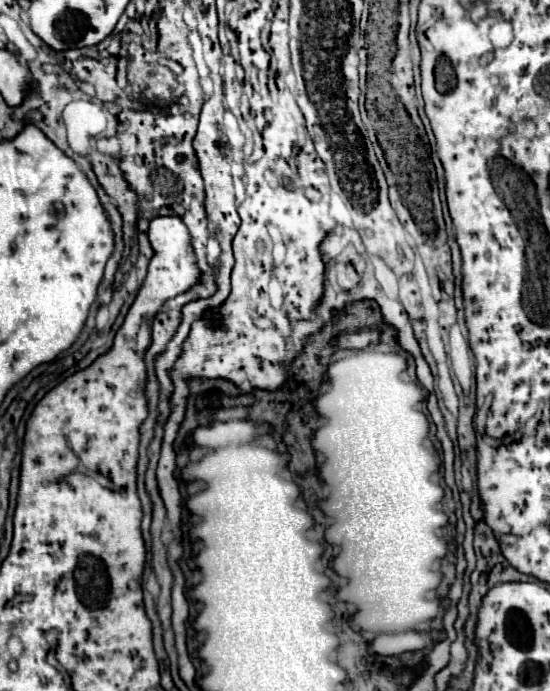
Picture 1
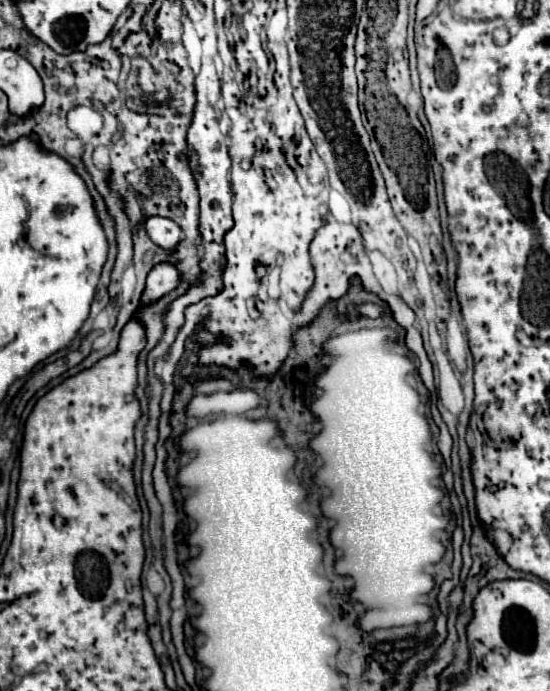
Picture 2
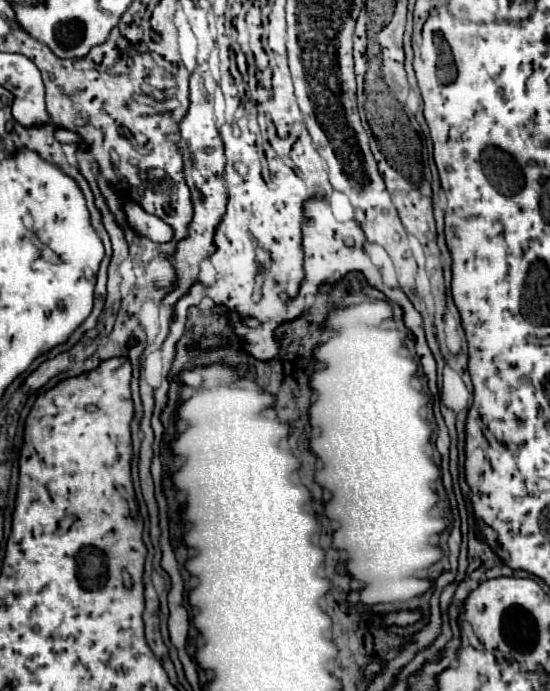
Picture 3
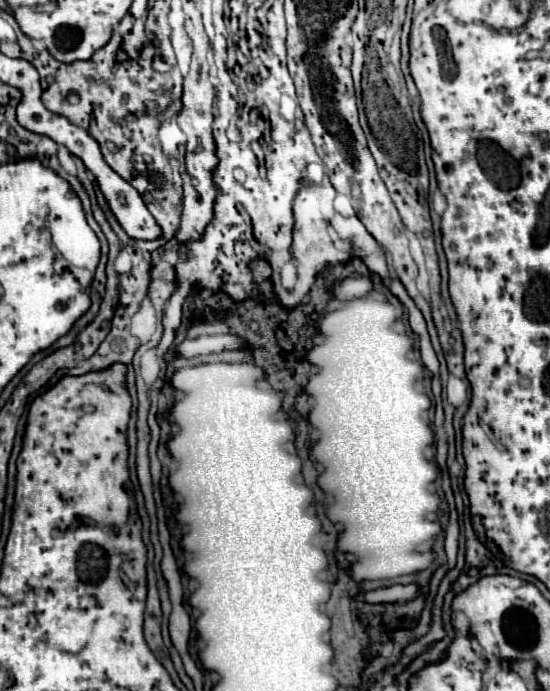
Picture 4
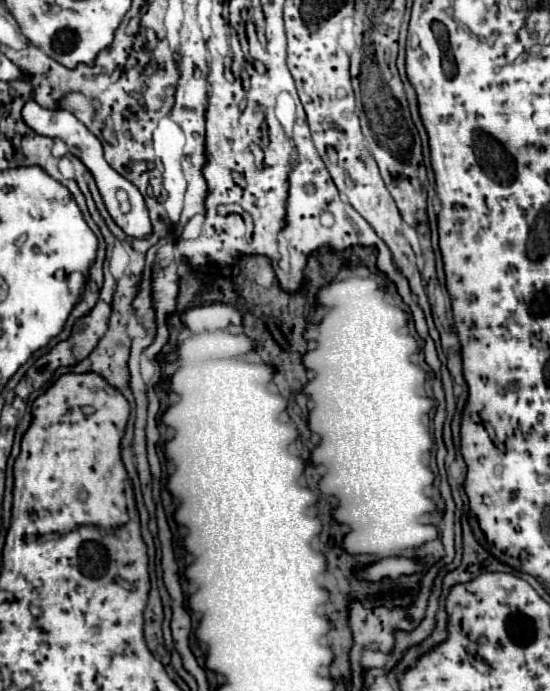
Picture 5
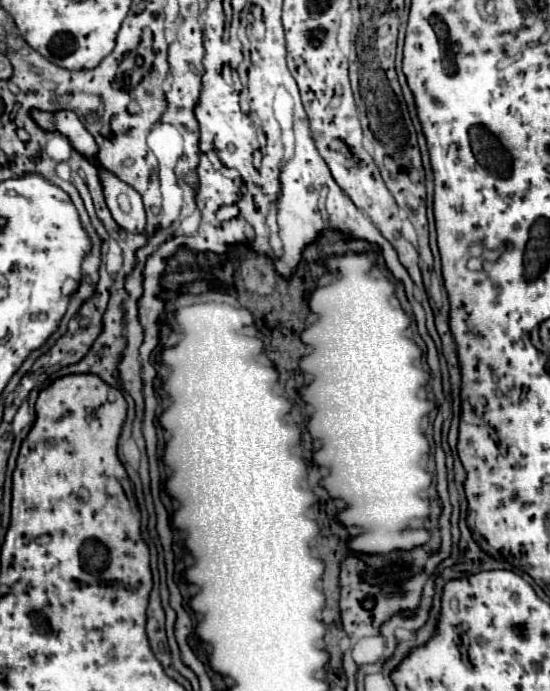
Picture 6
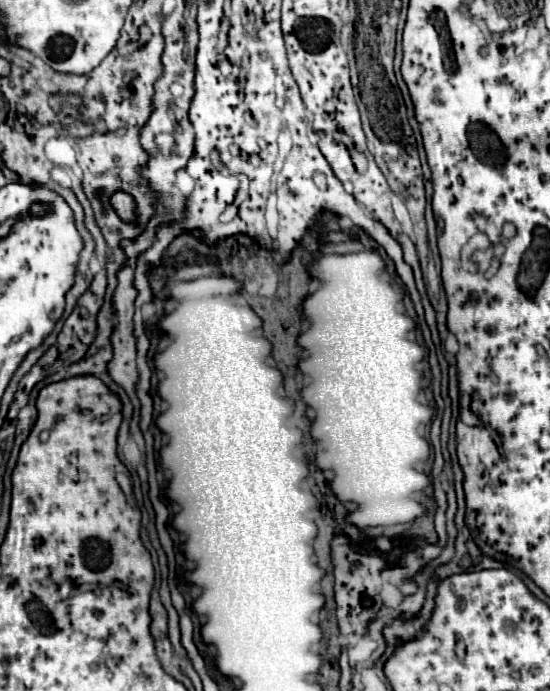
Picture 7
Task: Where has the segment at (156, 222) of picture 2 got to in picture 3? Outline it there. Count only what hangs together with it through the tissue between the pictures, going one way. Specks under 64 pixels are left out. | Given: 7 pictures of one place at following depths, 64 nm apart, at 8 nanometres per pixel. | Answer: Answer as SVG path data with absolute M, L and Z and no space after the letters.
M124 200L124 210L126 210L126 216L128 216L130 226L138 234L142 234L142 236L146 236L146 238L150 238L154 242L162 242L162 244L172 240L172 236L174 236L172 226L168 226L158 216L144 212L142 206L138 206L134 202L128 202L128 200Z

